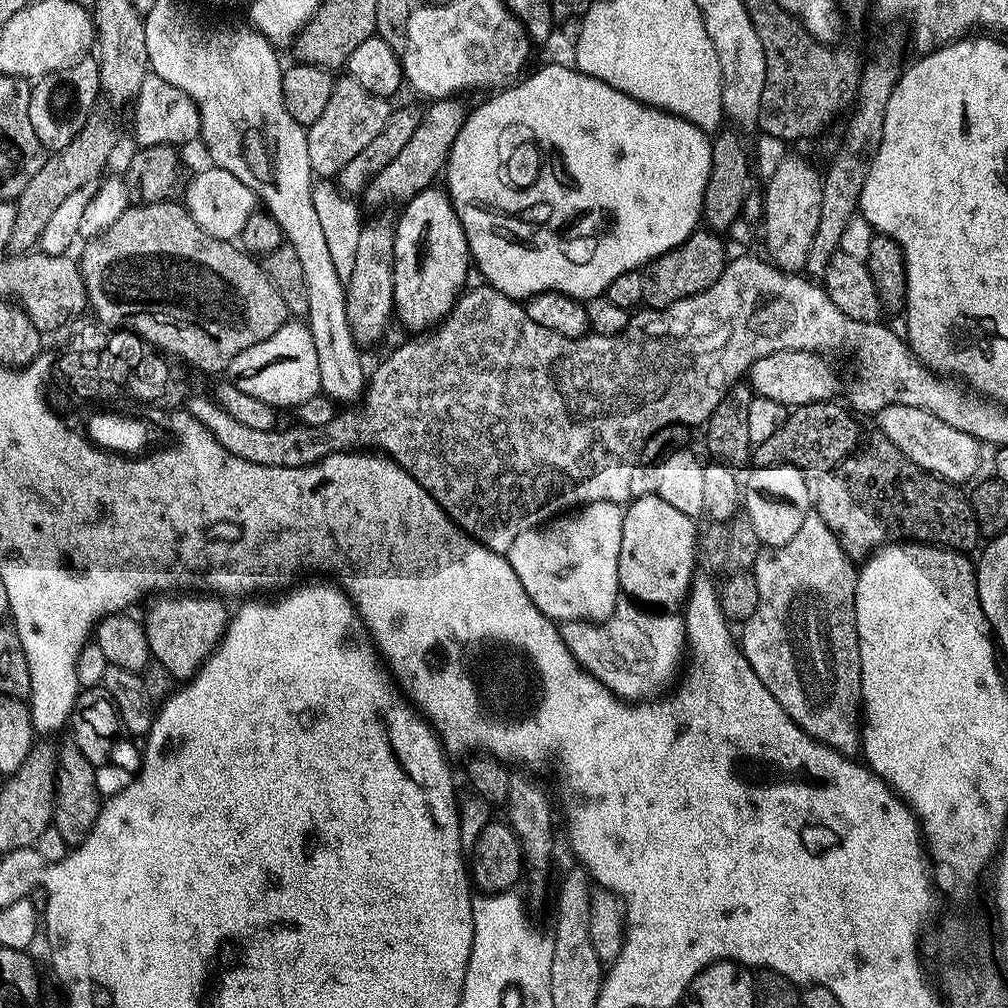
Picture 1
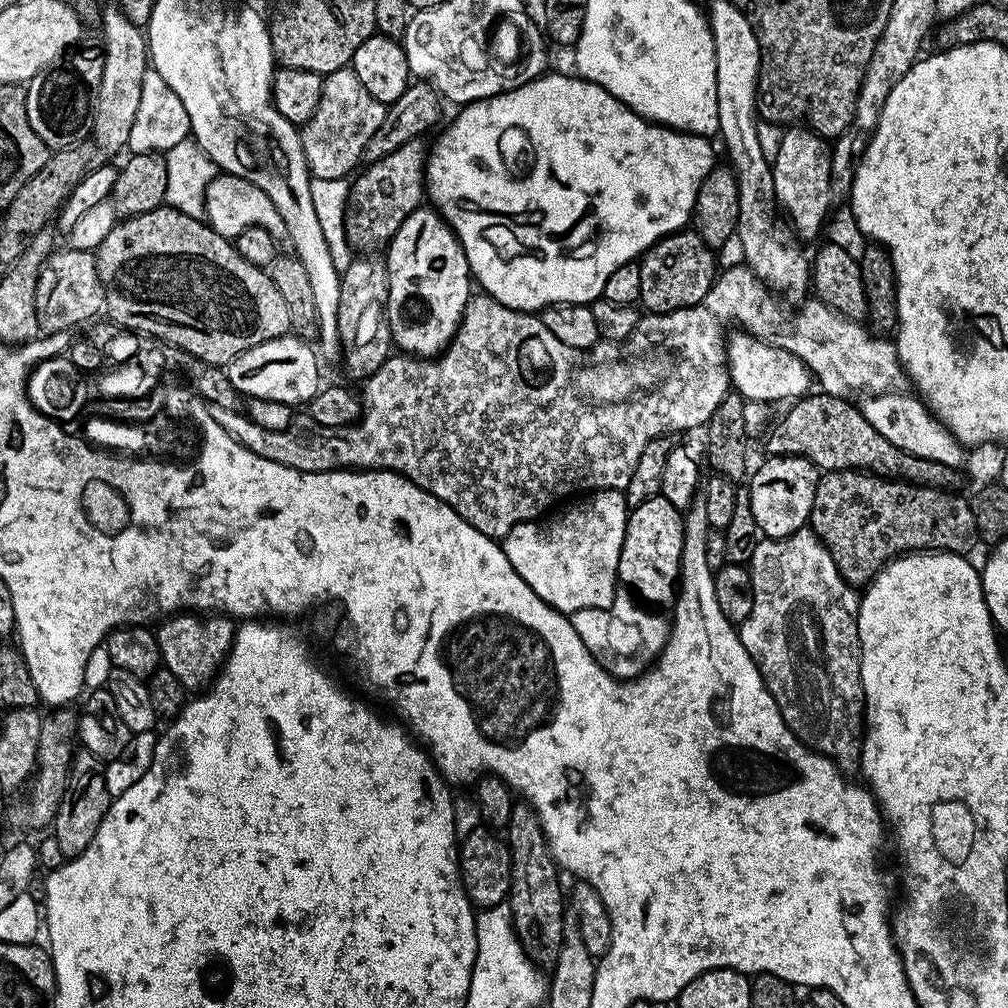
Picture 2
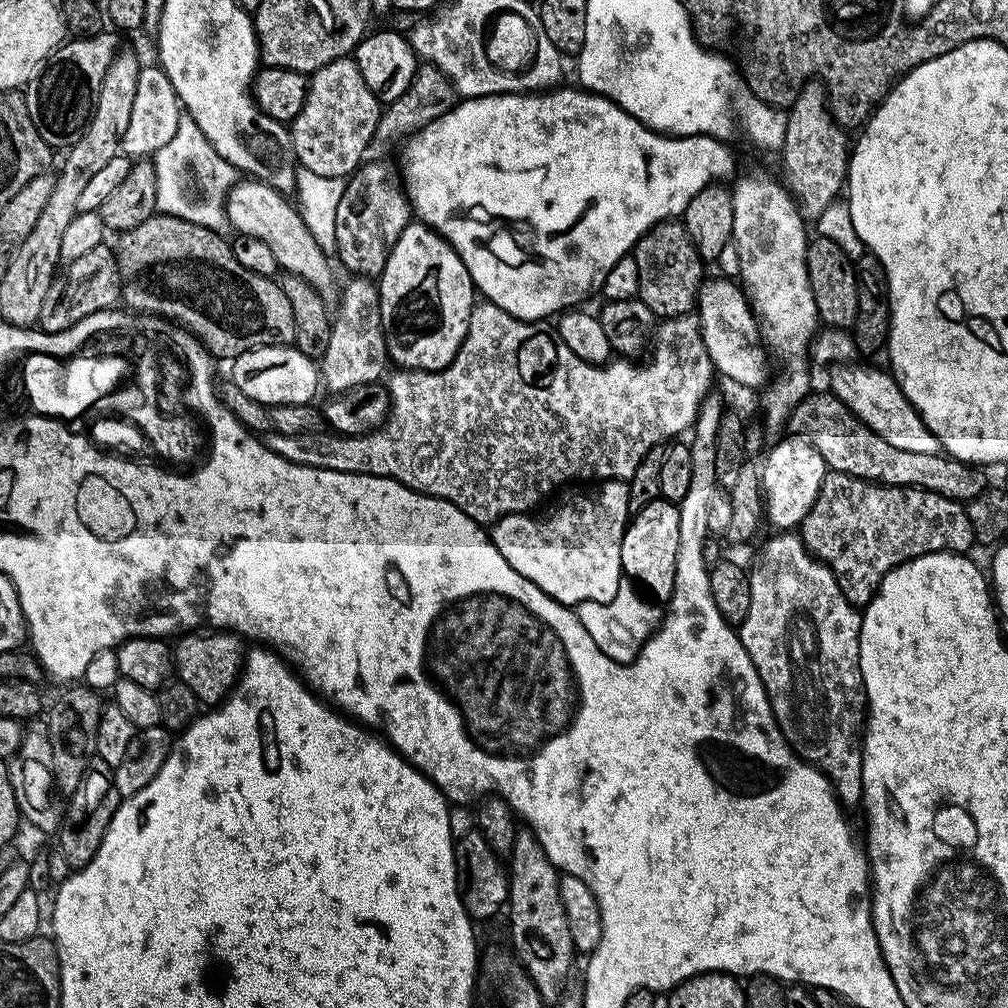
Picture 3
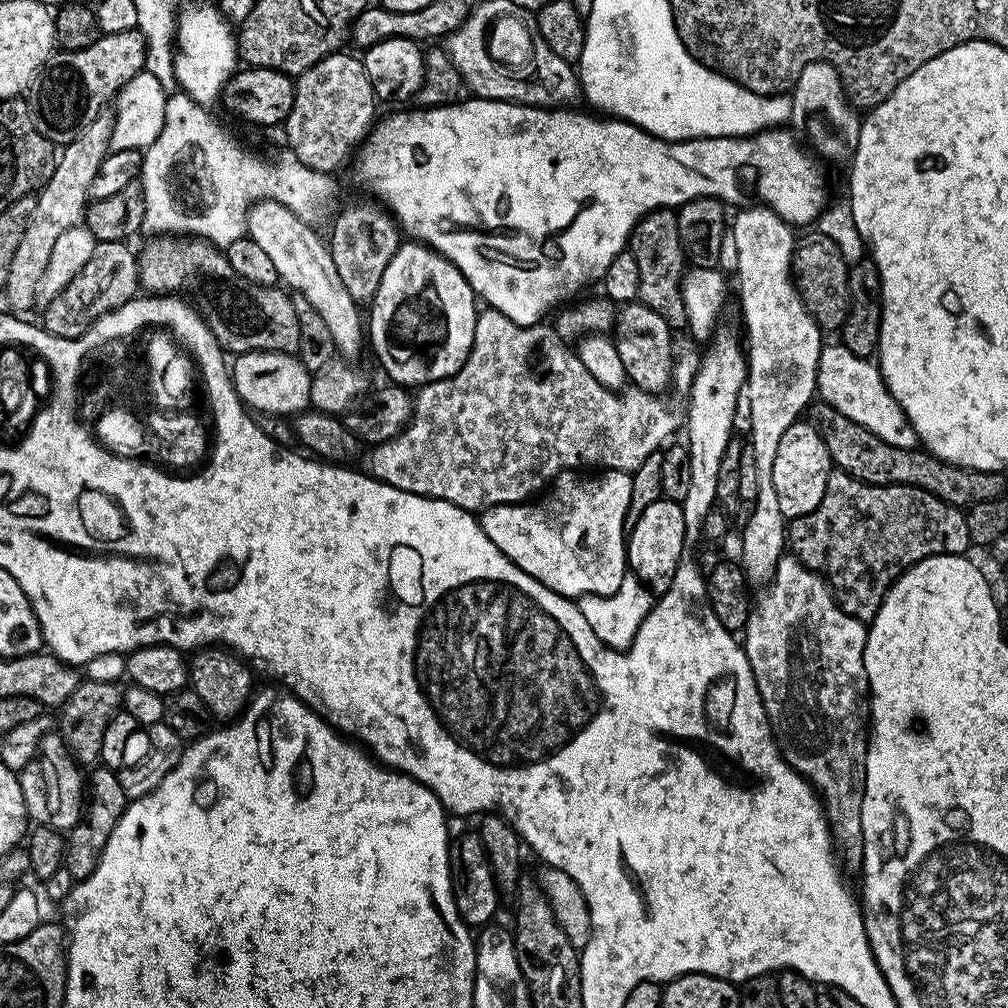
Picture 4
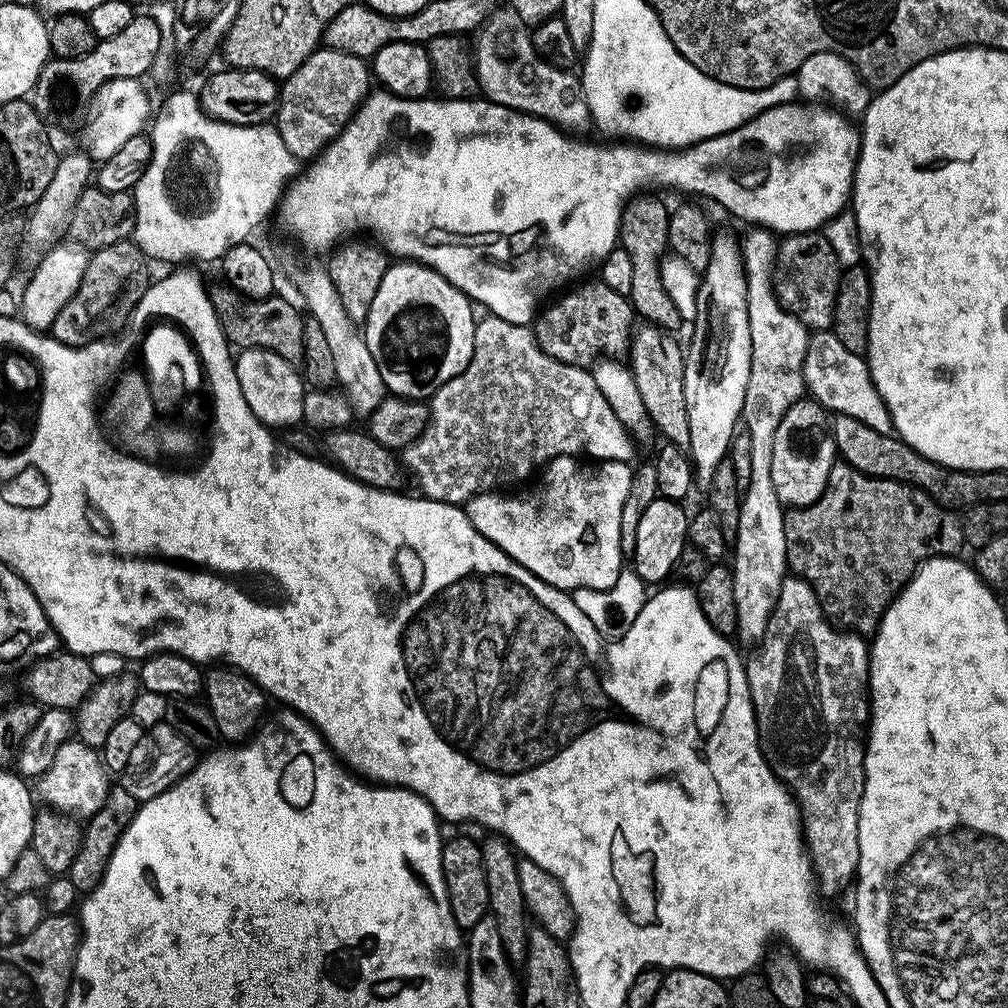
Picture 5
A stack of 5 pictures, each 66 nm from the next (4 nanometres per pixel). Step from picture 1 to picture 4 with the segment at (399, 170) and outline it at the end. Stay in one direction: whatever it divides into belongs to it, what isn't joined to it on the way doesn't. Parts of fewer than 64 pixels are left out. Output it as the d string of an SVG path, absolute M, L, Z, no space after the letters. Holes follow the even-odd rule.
M375 198L364 199L368 200L356 200L335 213L330 224L332 237L329 235L326 243L342 278L342 286L346 286L346 294L358 302L371 302L378 294L382 274L386 274L386 266L390 266L390 258L394 258L400 248L402 232L385 205Z

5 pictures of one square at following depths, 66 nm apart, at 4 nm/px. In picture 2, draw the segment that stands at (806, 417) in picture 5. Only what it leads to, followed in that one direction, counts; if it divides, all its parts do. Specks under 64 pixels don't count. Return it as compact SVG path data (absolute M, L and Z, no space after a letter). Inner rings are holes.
M771 456L764 460L748 482L750 504L761 535L765 539L781 540L809 523L821 473L804 456Z

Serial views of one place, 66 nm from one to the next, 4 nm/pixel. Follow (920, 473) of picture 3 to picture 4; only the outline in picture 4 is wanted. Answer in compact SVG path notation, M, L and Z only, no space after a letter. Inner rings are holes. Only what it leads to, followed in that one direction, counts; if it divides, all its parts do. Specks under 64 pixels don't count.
M816 402L811 405L810 421L825 440L826 450L829 451L833 465L839 471L850 474L855 480L867 484L909 484L926 490L942 498L942 502L953 504L961 510L967 510L978 502L999 500L1005 495L1005 473L963 468L940 460L931 452L921 450L919 447L890 446L890 442L882 442L878 434L870 434L866 426L850 422L846 414L838 414L838 410L834 410L826 403Z

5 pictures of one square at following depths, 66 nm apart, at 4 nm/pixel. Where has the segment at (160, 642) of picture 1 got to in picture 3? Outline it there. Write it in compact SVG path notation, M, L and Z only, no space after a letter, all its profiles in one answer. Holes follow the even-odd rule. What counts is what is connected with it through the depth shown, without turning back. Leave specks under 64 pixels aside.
M192 630L181 635L176 642L176 648L174 644L175 679L181 684L190 686L190 690L194 690L196 699L201 705L215 706L221 703L235 688L240 678L246 659L245 641L231 630Z

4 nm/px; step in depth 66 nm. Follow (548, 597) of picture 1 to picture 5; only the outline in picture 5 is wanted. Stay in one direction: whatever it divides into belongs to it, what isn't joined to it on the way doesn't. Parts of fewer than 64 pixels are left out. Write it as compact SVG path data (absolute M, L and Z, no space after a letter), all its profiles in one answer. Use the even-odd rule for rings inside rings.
M555 456L539 473L541 476L536 488L521 496L503 496L505 493L500 490L479 492L467 501L466 511L472 525L484 537L498 545L511 560L530 570L530 574L542 578L542 582L565 590L606 590L618 582L618 574L622 571L622 506L626 506L630 494L633 471L633 465L623 460L581 462L574 456Z

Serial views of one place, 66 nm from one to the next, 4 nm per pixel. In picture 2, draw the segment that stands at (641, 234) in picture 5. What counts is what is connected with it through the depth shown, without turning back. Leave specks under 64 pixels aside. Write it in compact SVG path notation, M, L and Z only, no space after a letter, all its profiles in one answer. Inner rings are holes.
M681 230L664 236L657 244L650 245L643 256L639 257L642 274L639 303L649 313L673 312L679 308L700 304L716 283L716 256L714 249L706 246L706 242L702 242L702 238L694 230Z

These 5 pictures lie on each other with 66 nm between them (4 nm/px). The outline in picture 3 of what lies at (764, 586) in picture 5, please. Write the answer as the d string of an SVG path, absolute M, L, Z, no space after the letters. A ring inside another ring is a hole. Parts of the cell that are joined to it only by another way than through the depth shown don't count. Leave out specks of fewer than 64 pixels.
M760 168L742 172L735 177L736 185L730 188L734 206L732 244L734 252L736 248L736 260L740 263L738 280L758 321L763 343L784 367L780 376L773 375L767 387L759 393L764 424L770 431L776 432L787 425L793 410L810 392L810 345L817 335L816 324L820 320L806 266L810 232L804 229L806 221L791 193L777 177L776 181Z

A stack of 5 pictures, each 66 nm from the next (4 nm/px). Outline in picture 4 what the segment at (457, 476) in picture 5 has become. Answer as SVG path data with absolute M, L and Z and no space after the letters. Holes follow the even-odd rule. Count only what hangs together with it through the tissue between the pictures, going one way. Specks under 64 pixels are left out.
M485 307L477 315L474 342L468 352L466 362L453 376L448 376L445 380L438 382L420 385L412 402L412 419L409 420L408 425L394 438L390 438L385 444L375 445L369 451L372 452L368 456L367 471L370 475L375 480L381 480L384 484L394 486L398 490L406 490L419 496L431 496L433 500L445 500L454 506L465 508L470 513L480 514L485 508L493 508L499 504L522 504L531 501L537 494L543 493L546 485L555 480L562 472L613 468L619 472L634 473L638 470L638 466L642 466L642 462L646 462L646 458L650 454L661 451L662 445L669 439L667 436L671 434L672 427L676 424L675 411L671 407L661 411L661 407L665 403L663 399L659 400L657 404L647 404L647 408L636 408L636 404L632 404L632 408L628 408L627 398L602 386L602 382L598 382L598 378L594 378L594 374L590 374L590 370L586 370L586 366L582 366L575 351L561 340L551 327L544 327L543 323L518 326L496 308Z

